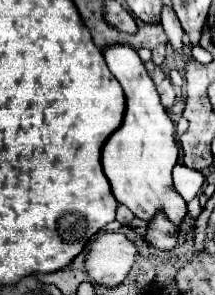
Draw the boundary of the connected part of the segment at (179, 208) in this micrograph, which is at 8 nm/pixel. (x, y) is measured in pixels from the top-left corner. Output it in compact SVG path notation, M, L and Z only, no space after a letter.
M111 46L103 50L109 70L123 86L127 110L123 124L103 148L103 170L111 184L111 192L119 204L125 204L137 218L151 222L161 210L175 228L181 228L187 216L187 202L173 186L171 170L177 164L179 148L175 142L175 124L159 100L153 80L145 72L139 54L129 46Z

